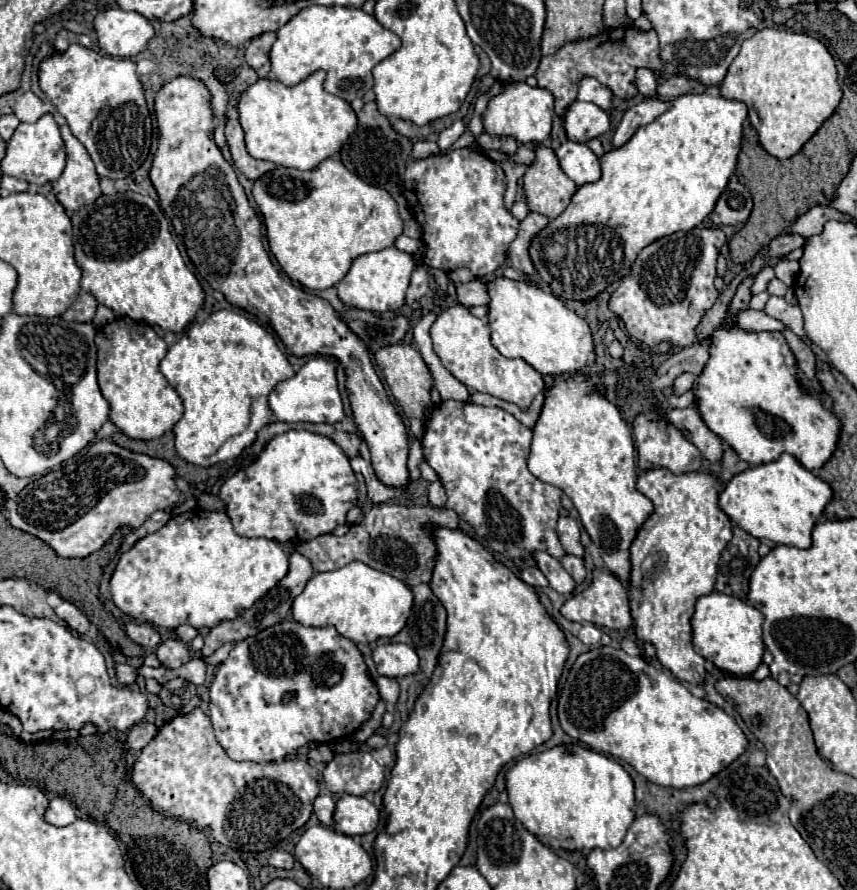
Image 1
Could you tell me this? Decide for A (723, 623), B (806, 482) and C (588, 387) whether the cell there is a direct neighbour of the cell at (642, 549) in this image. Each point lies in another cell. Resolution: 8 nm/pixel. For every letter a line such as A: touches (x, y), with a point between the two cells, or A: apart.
A: touches (691, 628)
B: touches (723, 510)
C: touches (640, 525)

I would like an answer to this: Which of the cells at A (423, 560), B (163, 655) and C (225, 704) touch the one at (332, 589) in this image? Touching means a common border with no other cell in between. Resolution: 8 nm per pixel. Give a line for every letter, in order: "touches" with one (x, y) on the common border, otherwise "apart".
A: touches (368, 566)
B: apart
C: touches (326, 627)

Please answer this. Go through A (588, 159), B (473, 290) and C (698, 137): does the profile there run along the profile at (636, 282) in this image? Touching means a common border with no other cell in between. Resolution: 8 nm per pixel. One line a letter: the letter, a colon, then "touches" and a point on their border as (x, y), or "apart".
A: apart
B: apart
C: touches (653, 242)

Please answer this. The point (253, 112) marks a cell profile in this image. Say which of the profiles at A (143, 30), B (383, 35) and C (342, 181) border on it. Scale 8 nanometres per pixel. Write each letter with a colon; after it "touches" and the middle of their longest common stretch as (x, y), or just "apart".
A: apart
B: touches (322, 84)
C: touches (305, 170)

